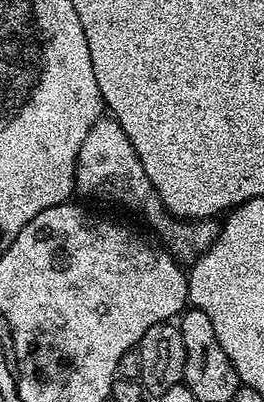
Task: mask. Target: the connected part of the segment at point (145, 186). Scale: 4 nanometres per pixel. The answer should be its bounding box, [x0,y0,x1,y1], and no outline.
[74,117,219,260]

